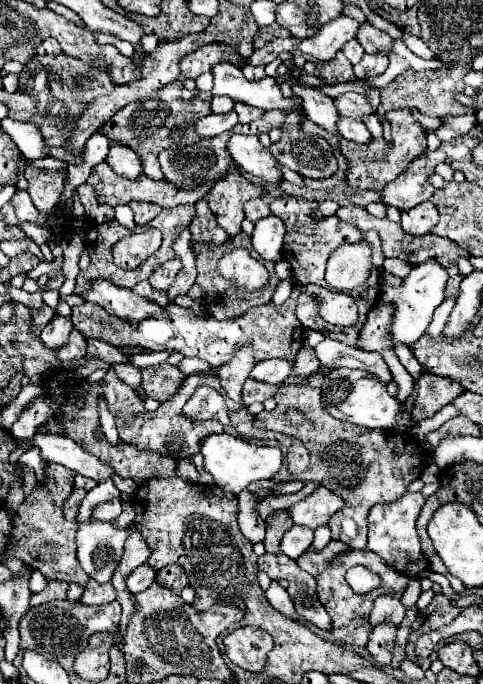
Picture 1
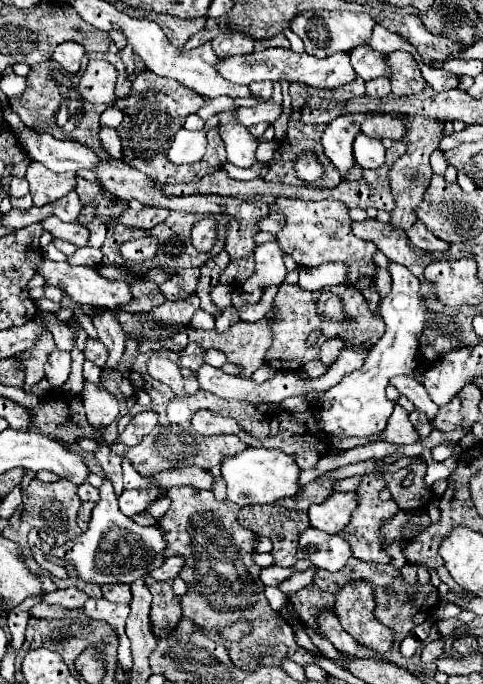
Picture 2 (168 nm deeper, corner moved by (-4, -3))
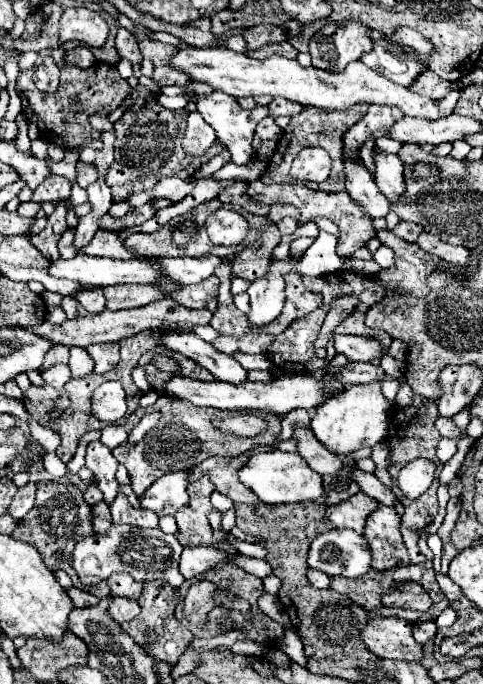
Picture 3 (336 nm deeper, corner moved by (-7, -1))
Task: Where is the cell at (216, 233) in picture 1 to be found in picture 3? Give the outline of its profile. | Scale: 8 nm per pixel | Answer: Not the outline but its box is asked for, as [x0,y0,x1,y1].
[210,261,248,337]

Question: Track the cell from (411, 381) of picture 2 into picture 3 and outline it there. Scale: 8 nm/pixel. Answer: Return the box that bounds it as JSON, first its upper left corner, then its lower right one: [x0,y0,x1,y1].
[436,415,462,441]

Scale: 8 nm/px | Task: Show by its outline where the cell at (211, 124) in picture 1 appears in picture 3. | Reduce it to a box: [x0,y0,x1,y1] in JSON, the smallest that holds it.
[268,97,302,119]

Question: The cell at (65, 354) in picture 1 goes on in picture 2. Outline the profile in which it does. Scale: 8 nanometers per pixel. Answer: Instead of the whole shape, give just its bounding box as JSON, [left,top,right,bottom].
[85,339,109,369]

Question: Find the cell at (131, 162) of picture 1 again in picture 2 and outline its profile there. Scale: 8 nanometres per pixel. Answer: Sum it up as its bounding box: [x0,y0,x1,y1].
[99,127,121,157]

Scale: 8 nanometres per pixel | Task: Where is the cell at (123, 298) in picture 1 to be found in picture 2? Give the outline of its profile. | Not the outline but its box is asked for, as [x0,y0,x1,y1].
[37,259,131,309]

